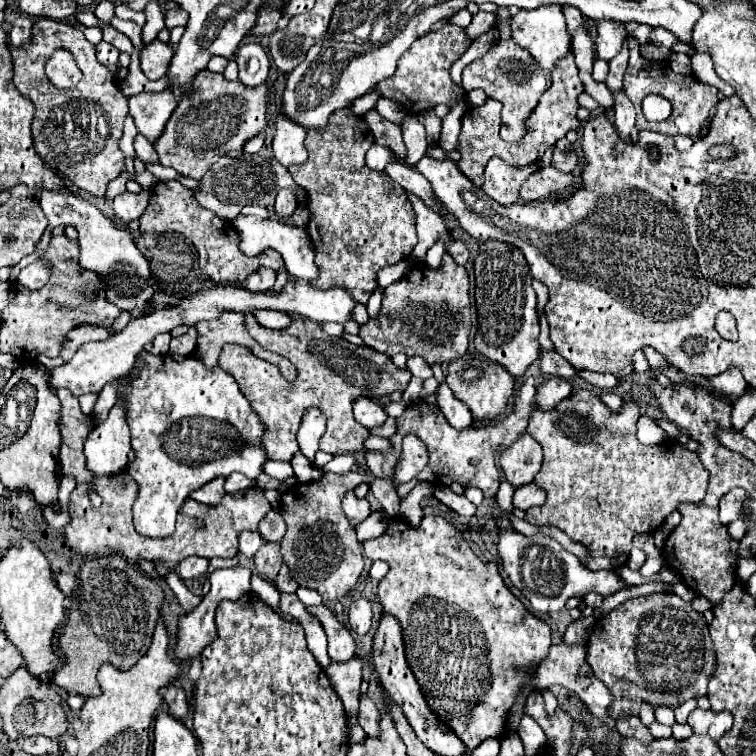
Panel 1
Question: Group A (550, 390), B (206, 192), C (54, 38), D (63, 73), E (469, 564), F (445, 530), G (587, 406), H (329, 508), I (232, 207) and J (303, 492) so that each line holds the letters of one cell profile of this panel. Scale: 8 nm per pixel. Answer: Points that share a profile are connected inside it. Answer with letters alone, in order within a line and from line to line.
A
B I
C
D
E F
G
H J

